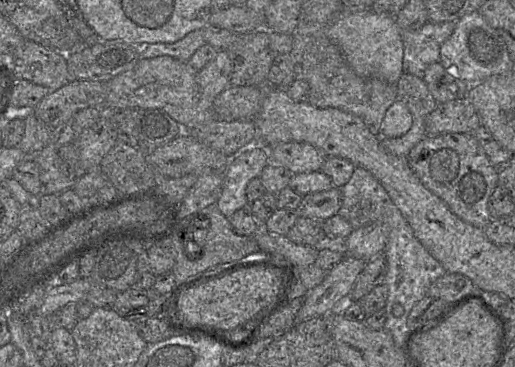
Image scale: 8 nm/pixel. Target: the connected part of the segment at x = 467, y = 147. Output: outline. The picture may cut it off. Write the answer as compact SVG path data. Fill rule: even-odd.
M445 133L437 136L425 136L411 149L407 160L421 183L444 201L461 220L482 230L491 222L488 202L494 189L498 186L498 171L473 134Z

